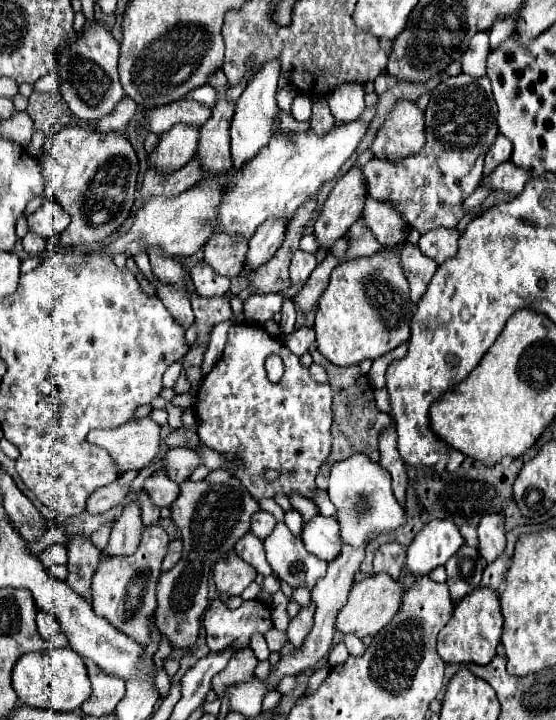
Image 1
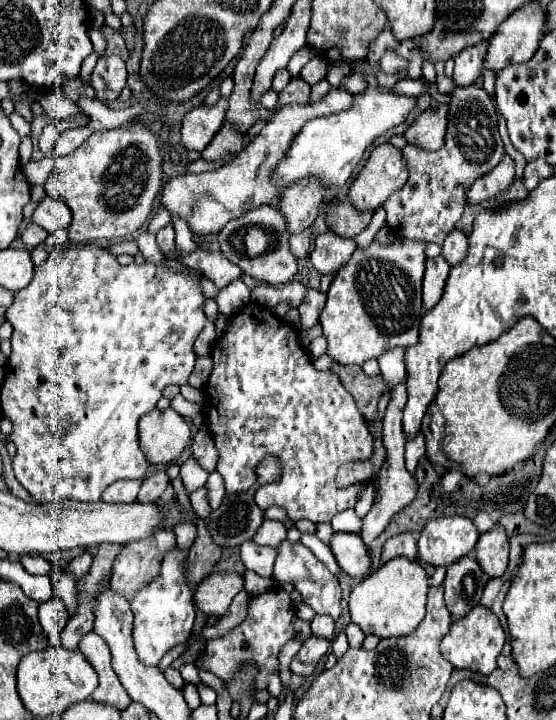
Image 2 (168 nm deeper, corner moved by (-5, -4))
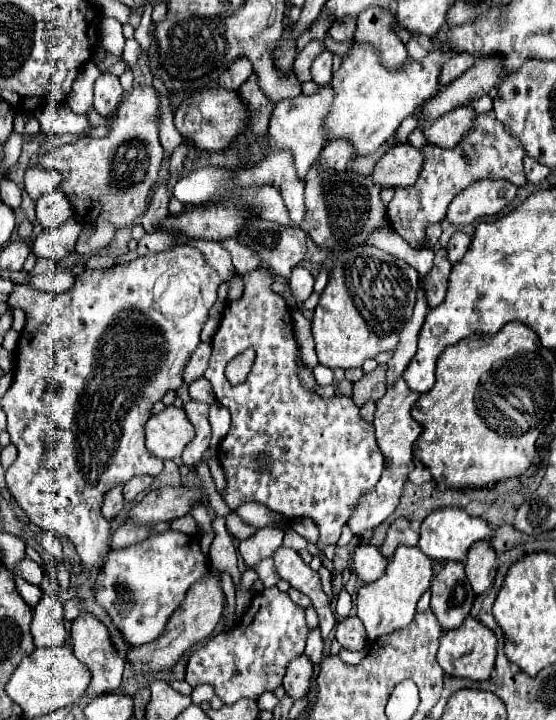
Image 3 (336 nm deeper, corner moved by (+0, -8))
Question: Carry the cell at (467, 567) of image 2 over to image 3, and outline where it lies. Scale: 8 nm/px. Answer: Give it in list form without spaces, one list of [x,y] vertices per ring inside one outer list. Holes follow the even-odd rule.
[[[458,561],[444,565],[444,569],[432,579],[430,593],[430,609],[444,631],[462,625],[476,597],[468,585],[468,579],[464,577],[464,565]]]

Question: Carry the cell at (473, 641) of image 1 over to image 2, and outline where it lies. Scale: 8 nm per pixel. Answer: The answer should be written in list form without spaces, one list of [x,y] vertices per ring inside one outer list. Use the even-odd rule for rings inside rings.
[[[483,605],[471,609],[463,619],[453,621],[449,633],[441,641],[441,657],[447,659],[457,669],[471,669],[483,675],[489,675],[497,667],[497,657],[505,643],[505,631],[497,615]]]

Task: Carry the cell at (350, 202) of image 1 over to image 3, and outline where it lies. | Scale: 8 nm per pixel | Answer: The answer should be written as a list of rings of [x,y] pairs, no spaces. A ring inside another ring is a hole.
[[[408,143],[394,145],[376,163],[372,179],[382,187],[408,187],[418,179],[422,165],[424,165],[424,155],[420,149]]]

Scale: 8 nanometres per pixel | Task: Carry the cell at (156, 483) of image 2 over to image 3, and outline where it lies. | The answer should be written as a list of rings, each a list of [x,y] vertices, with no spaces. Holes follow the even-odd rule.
[[[136,475],[136,477],[132,477],[132,479],[126,481],[124,487],[122,487],[124,499],[126,499],[126,501],[132,501],[138,493],[142,493],[144,489],[148,489],[150,483],[152,483],[152,477],[150,477],[150,475]]]

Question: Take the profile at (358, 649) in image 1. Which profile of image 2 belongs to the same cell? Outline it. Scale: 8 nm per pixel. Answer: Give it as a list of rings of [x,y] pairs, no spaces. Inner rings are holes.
[[[349,623],[345,633],[347,633],[347,639],[349,639],[349,647],[361,647],[363,645],[365,635],[363,635],[363,631],[355,623]]]

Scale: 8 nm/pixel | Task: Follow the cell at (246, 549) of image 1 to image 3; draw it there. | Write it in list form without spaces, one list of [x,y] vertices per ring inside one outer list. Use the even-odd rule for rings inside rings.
[[[264,559],[260,561],[260,565],[256,565],[256,571],[260,575],[260,581],[264,583],[264,587],[276,587],[276,583],[280,581],[276,569],[274,569],[274,561],[272,559]]]

